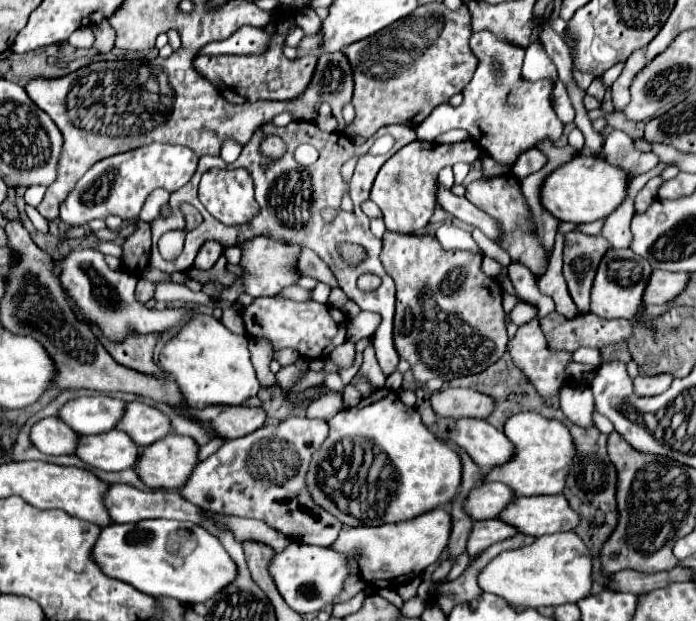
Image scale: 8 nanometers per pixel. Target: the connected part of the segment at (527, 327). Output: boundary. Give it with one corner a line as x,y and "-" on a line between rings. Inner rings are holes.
538,318
518,326
518,332
514,338
508,340
508,346
506,346
508,354
512,356
512,362
518,366
518,370
522,372
522,376
536,388
538,396
542,400
550,400
550,398
558,398
562,388
566,384
572,382
572,378
566,374
566,368
568,364
572,362
572,352
566,352
566,350
552,350
548,344
546,344
546,336
542,334
542,328
540,328
540,322

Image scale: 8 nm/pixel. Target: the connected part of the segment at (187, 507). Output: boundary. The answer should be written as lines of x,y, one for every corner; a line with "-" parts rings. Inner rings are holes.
112,484
108,494
106,494
106,506
108,512
112,516
114,522
122,524
122,522
140,522
140,520
148,520
148,518
172,518
172,520
188,520
194,524
202,524
204,514
198,506
194,506
192,502
186,502
186,498
182,498
176,490
150,490
142,491
128,484

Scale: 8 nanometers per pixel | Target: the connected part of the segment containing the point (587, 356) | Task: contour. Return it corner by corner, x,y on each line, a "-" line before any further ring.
578,348
574,352
574,360
580,364
592,364
592,366
600,366
602,364
602,354
598,348

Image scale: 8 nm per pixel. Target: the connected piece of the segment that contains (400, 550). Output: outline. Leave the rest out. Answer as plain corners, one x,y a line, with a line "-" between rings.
444,508
430,510
414,520
384,524
376,528
360,526
360,528
344,528
338,540
332,544
340,552
360,552
360,574
364,580
376,588
396,588
398,580
414,578
424,568
440,558
446,550
446,542
450,538
450,512

